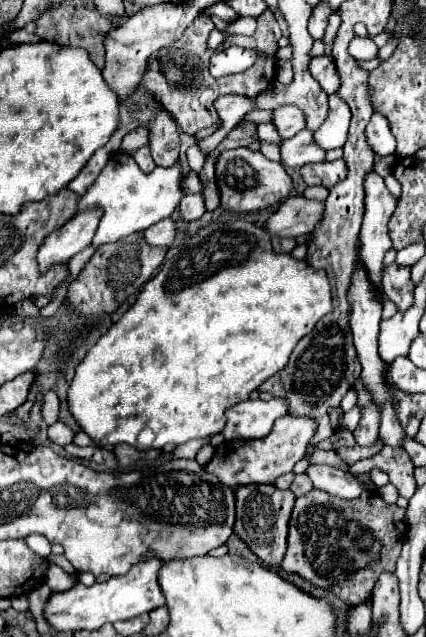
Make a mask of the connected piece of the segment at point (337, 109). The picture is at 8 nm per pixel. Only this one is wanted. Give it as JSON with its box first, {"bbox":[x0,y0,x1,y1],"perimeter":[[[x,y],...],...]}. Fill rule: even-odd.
{"bbox":[314,93,352,149],"perimeter":[[[332,93],[328,97],[330,103],[330,113],[328,119],[324,121],[324,125],[314,133],[314,141],[322,147],[322,149],[336,149],[342,147],[346,137],[348,137],[348,127],[350,127],[350,119],[352,113],[348,109],[348,103],[340,101],[338,93]]]}

